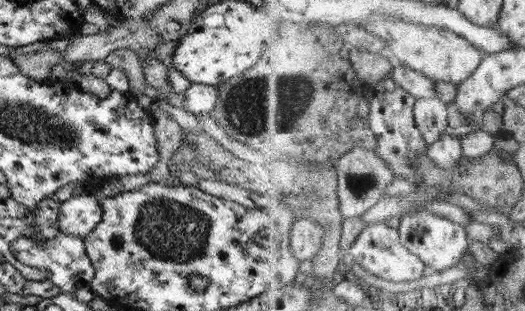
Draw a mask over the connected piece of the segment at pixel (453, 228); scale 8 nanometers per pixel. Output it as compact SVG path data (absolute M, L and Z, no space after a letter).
M425 209L407 213L399 221L401 241L427 265L433 266L436 270L454 267L466 255L470 242L466 228L461 227L459 223L453 223Z

